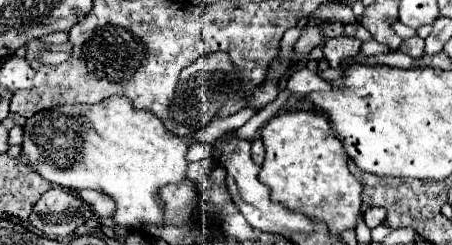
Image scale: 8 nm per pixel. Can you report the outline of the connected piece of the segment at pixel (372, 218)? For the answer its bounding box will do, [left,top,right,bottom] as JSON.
[363,208,383,229]

